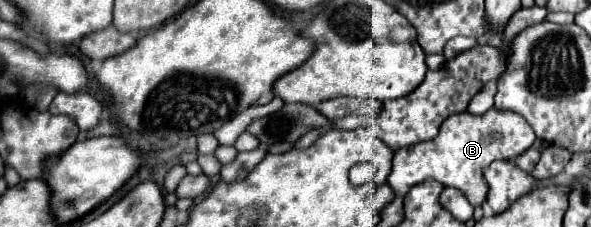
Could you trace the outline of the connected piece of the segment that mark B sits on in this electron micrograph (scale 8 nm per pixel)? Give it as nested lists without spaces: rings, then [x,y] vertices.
[[[486,111],[484,115],[456,113],[446,123],[442,123],[438,135],[430,141],[422,141],[410,147],[402,147],[394,153],[392,173],[388,175],[388,185],[396,197],[406,197],[410,187],[434,179],[444,187],[454,187],[470,201],[472,207],[480,207],[486,201],[486,183],[482,171],[496,159],[516,159],[522,151],[530,149],[536,141],[532,127],[514,113],[506,111]]]

